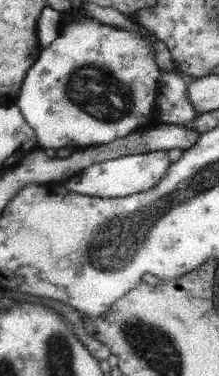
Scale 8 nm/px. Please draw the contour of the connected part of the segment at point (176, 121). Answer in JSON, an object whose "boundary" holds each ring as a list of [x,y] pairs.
{"boundary":[[[163,71],[160,81],[161,91],[157,101],[158,124],[189,126],[199,115],[186,93],[189,79],[176,72]]]}

